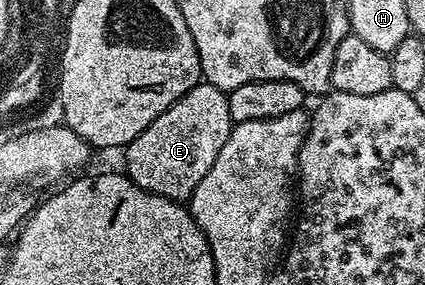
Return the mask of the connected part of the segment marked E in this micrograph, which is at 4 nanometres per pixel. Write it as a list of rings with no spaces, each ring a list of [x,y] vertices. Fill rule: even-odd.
[[[202,81],[190,89],[190,93],[174,101],[170,109],[162,112],[128,144],[123,152],[124,163],[128,166],[126,174],[143,191],[187,201],[194,189],[198,189],[198,181],[210,173],[210,165],[214,165],[222,145],[226,145],[233,126],[227,94]]]

